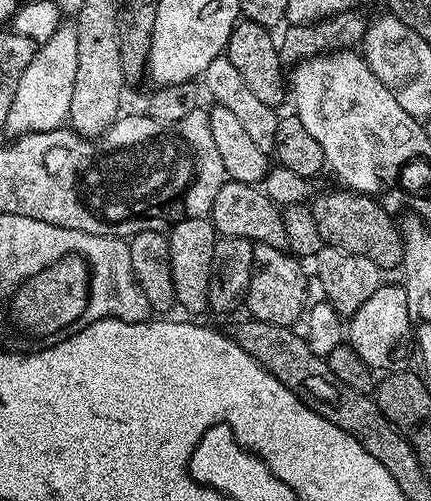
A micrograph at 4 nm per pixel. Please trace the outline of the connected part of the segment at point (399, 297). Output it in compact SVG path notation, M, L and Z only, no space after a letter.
M382 282L381 287L371 293L366 304L361 305L348 320L347 342L374 372L392 373L410 366L415 355L413 322L407 309L407 293L400 282Z

